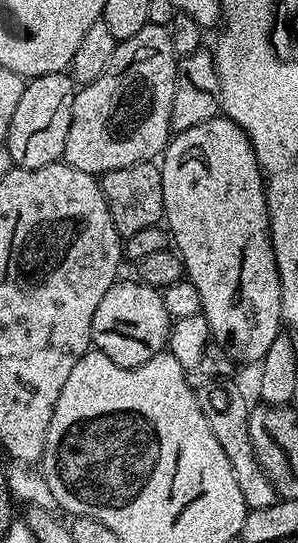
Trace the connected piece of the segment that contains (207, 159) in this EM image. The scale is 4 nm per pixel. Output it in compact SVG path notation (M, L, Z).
M221 114L210 118L206 122L198 122L198 126L190 126L190 130L182 130L175 133L169 139L168 147L162 153L163 160L164 164L161 163L159 169L162 174L162 202L164 203L166 228L170 233L171 243L178 249L180 258L184 262L187 280L198 290L202 314L208 323L211 339L215 343L224 345L225 352L232 357L233 361L253 360L253 362L259 362L263 360L266 350L270 350L270 346L274 343L274 338L278 338L282 334L282 317L280 314L282 310L282 294L280 293L280 275L276 265L276 252L272 248L272 233L268 223L268 198L264 174L260 170L260 163L254 154L250 138L233 120Z

